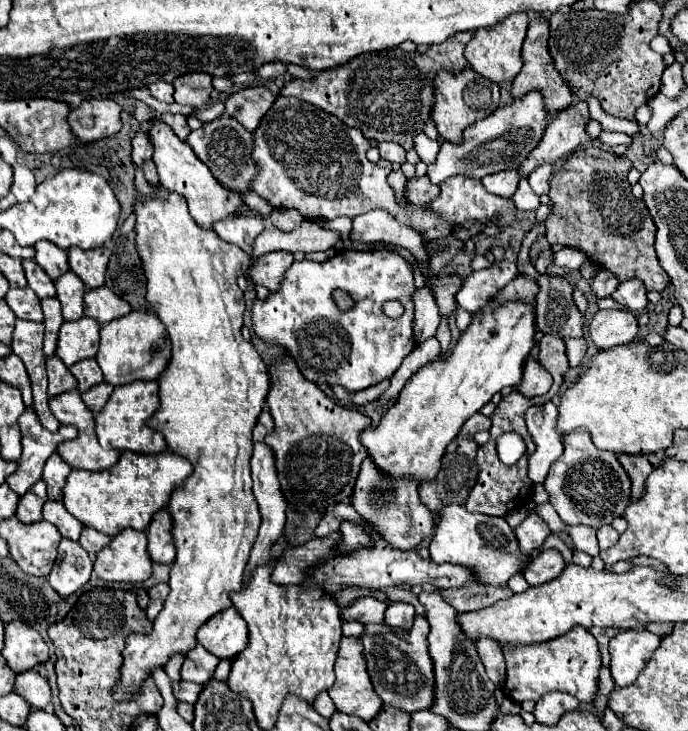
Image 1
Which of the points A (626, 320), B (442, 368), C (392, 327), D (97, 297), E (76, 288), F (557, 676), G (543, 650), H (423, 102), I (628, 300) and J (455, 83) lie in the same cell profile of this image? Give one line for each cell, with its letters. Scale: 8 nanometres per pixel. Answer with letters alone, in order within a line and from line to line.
A
B
C
D
E
F G
H
I
J

